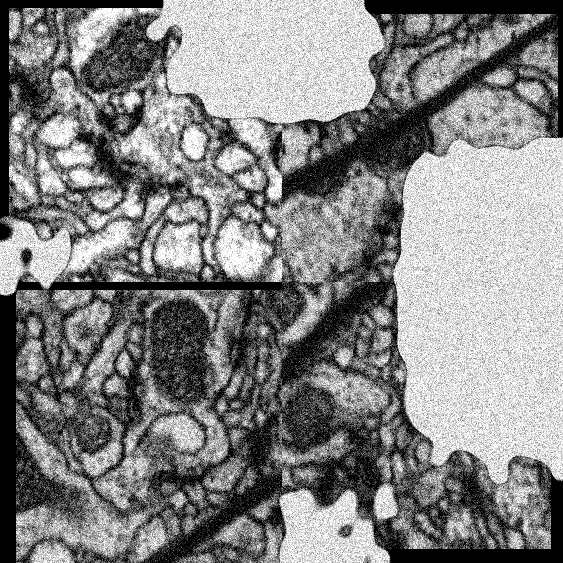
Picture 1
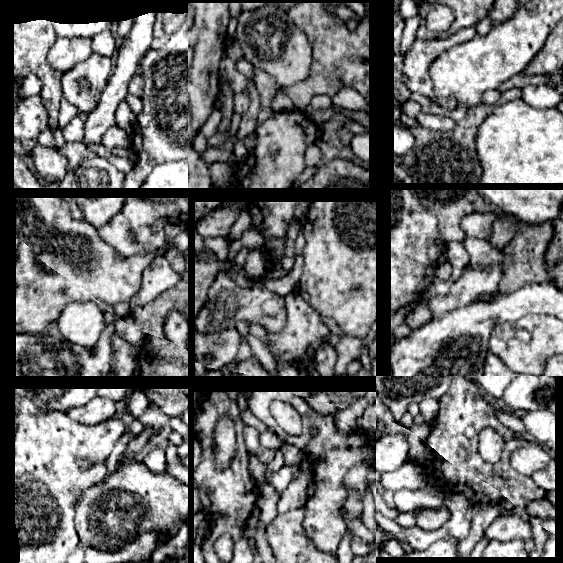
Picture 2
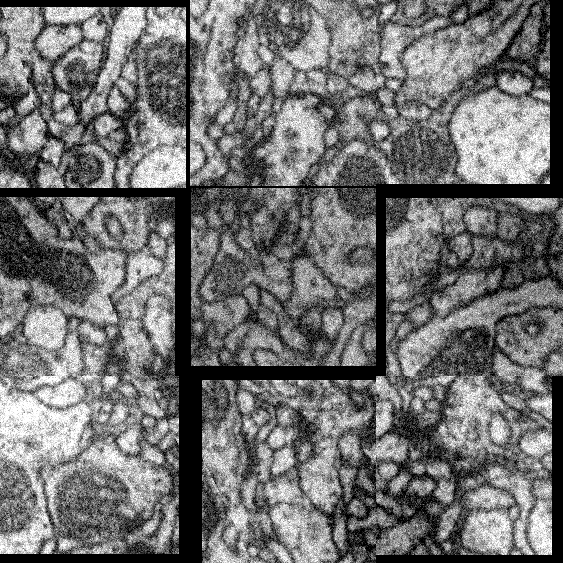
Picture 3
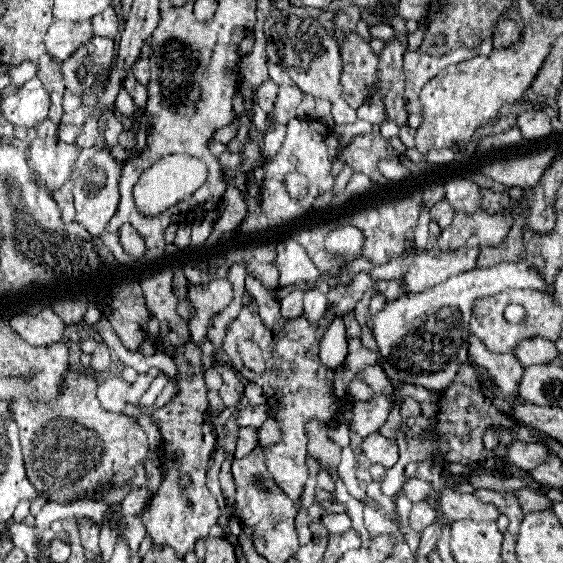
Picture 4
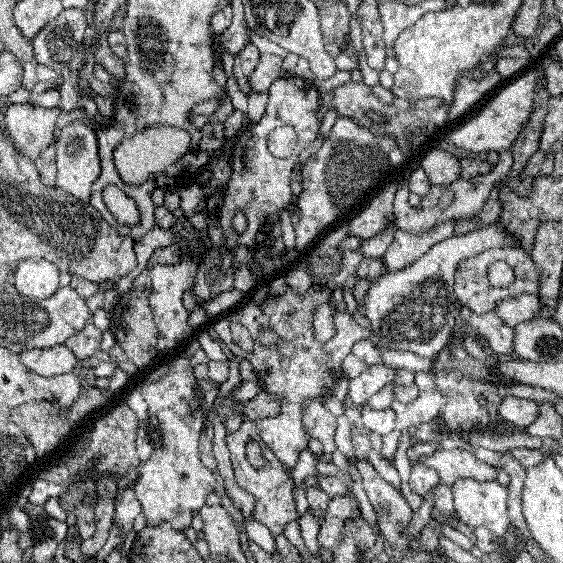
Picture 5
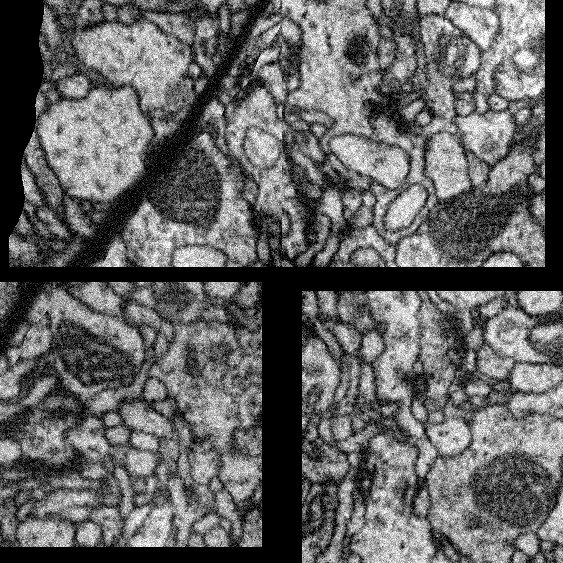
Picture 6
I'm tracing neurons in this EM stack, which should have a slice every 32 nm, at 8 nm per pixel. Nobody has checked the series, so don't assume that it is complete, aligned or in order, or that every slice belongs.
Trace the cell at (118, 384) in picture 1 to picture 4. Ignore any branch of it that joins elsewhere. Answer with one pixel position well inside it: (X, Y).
(112, 129)

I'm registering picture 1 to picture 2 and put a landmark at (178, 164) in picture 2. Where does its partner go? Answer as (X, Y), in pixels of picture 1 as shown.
(178, 416)

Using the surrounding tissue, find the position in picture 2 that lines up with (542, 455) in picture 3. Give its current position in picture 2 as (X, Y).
(533, 471)

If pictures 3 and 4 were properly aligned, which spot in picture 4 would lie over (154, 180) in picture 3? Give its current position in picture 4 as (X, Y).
(159, 190)

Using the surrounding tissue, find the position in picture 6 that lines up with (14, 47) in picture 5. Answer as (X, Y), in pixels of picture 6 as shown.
(499, 53)

